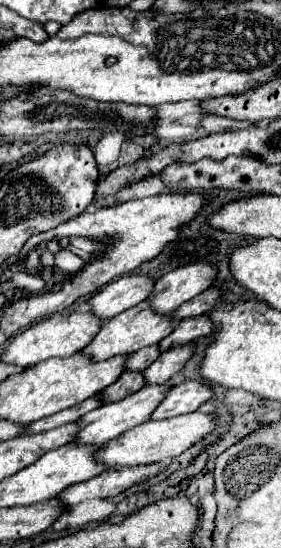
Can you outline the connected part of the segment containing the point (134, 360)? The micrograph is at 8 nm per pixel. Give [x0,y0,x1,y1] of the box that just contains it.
[124,344,160,372]

